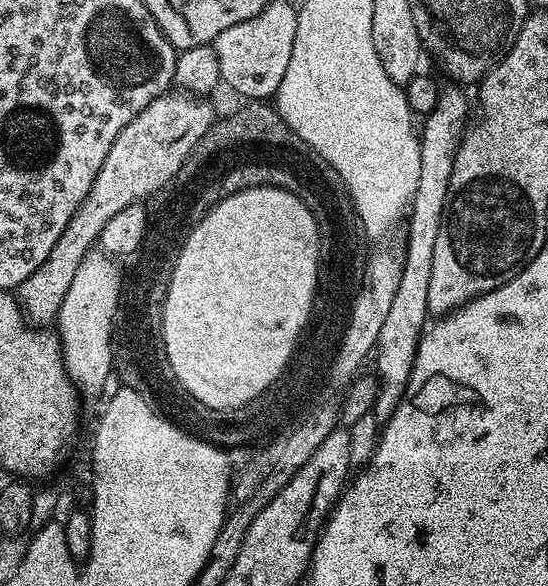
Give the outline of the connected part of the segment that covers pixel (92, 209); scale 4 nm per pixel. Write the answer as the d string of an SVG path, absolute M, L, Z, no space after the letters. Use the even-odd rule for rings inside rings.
M178 90L167 91L154 99L117 135L92 190L78 207L64 233L57 239L49 258L19 285L18 300L31 323L46 326L49 325L46 323L53 323L57 319L65 294L79 266L99 241L110 214L120 210L132 198L144 196L146 192L158 188L160 184L169 185L174 180L173 176L177 177L181 173L183 164L193 153L200 138L204 138L204 134L216 122L214 108L210 102L209 99L183 94ZM144 162L162 162L162 166L158 166L162 168L162 172L152 172L154 182L150 180L150 184L140 184L140 180L136 180L140 172L138 164ZM158 178L162 178L164 182L158 182Z

